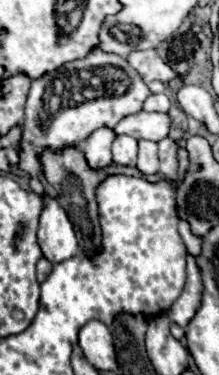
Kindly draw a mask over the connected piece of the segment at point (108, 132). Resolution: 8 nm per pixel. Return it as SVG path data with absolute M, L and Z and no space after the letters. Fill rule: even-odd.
M100 127L96 131L92 131L88 135L88 139L80 145L80 149L84 151L86 155L86 161L90 167L94 169L100 169L100 167L106 167L112 163L112 153L110 153L110 145L114 141L116 133L114 129L108 129L108 127Z

